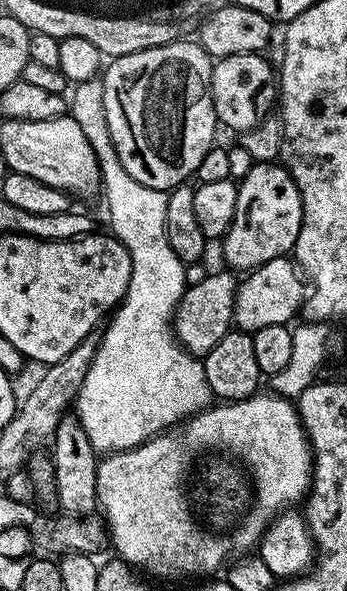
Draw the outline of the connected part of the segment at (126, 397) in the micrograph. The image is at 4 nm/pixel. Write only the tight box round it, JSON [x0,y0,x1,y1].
[67,77,215,455]

